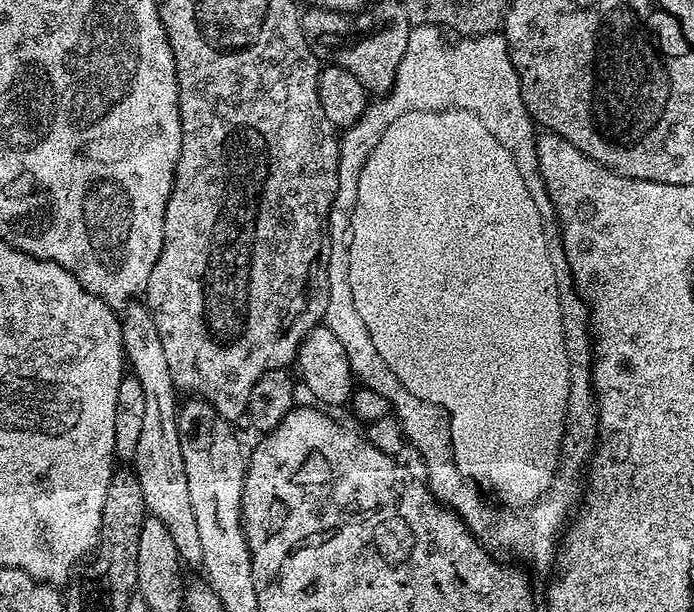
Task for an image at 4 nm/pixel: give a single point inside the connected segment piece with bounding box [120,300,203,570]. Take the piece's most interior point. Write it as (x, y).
(159, 465)

